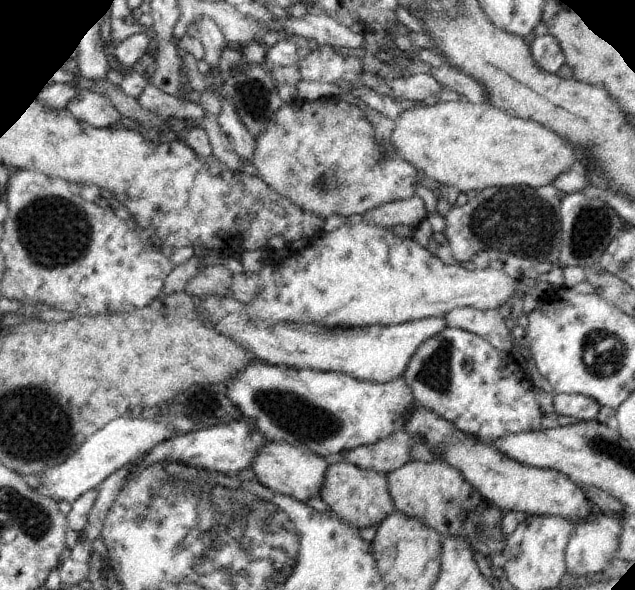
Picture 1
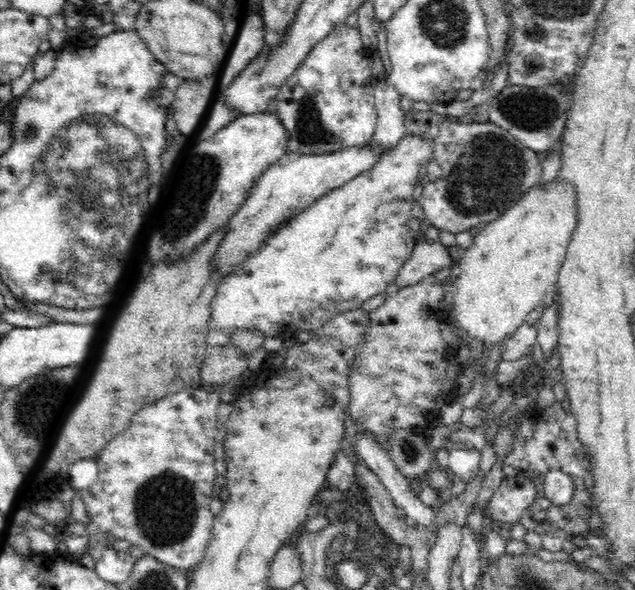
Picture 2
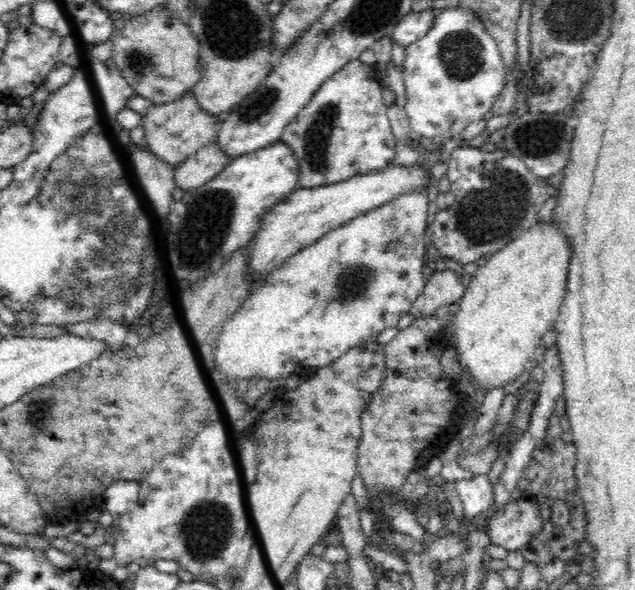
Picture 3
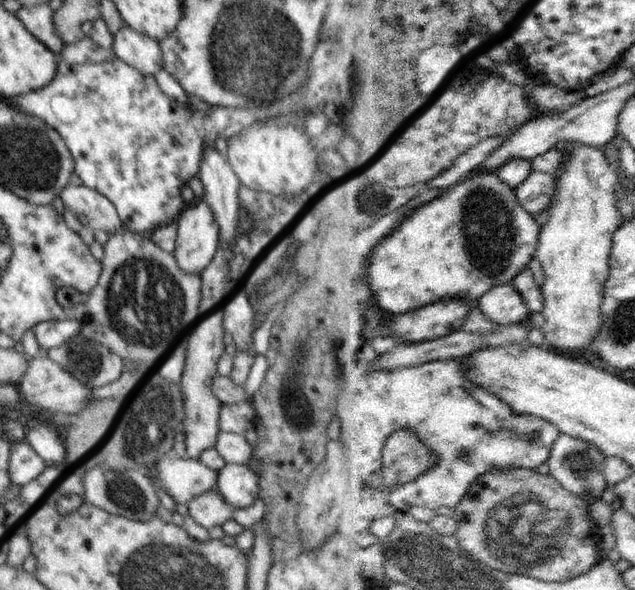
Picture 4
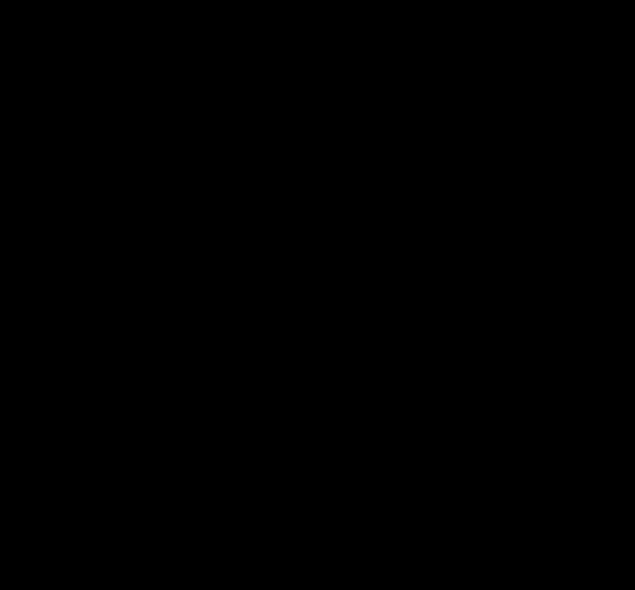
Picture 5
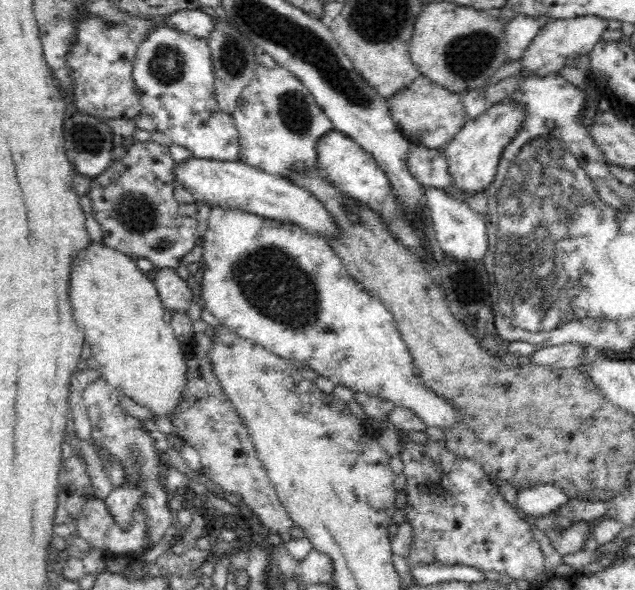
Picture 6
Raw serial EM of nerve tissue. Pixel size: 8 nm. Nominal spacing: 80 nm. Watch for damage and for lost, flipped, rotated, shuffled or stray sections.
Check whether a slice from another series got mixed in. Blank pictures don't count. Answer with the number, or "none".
4

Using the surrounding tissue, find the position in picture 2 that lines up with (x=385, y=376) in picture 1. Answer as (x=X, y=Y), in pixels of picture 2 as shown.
(x=277, y=163)

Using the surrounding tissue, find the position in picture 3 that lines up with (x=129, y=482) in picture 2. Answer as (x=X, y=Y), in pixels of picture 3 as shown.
(x=169, y=503)

